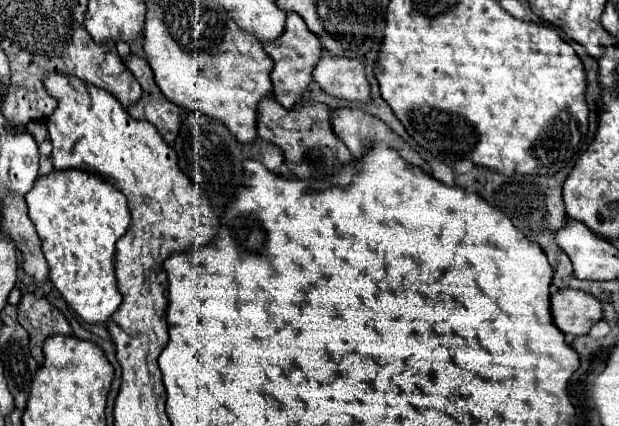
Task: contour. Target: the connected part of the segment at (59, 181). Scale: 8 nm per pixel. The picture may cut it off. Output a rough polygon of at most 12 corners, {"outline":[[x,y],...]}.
{"outline":[[95,174],[25,194],[49,280],[89,324],[123,302],[125,196]]}

